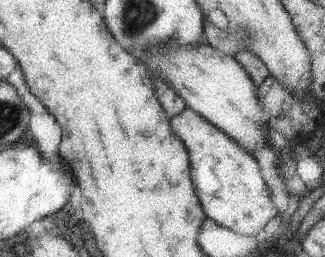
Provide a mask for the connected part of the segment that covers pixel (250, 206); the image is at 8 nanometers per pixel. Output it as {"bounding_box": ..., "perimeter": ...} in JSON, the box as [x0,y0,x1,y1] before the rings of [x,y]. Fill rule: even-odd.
{"bounding_box":[172,107,280,237],"perimeter":[[[189,107],[180,115],[172,117],[172,128],[189,150],[193,181],[201,202],[205,204],[207,217],[236,234],[261,237],[263,227],[279,215],[280,211],[273,202],[271,188],[265,181],[255,156],[241,142],[237,142]]]}

